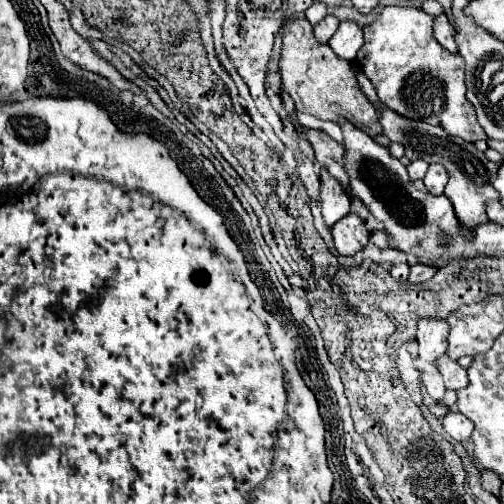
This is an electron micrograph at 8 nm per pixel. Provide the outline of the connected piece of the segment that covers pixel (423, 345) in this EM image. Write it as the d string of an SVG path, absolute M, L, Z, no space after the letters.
M421 318L417 324L417 342L419 342L419 358L427 362L435 362L437 356L445 354L449 324L439 318Z

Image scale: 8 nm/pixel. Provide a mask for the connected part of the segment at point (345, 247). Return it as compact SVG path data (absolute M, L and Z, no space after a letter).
M349 212L347 216L343 216L331 228L331 234L333 234L333 240L335 240L335 248L341 256L353 256L369 240L365 220L361 216L357 216L355 212Z

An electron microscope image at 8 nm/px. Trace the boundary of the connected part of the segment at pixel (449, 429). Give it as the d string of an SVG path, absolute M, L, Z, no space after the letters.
M449 412L445 418L441 418L443 428L447 432L447 436L455 442L467 442L471 438L473 432L473 422L469 418L465 418L459 412Z

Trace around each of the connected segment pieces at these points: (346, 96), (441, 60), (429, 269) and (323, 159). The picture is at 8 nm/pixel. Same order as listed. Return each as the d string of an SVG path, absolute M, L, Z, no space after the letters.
M305 18L287 20L281 32L283 32L283 48L281 48L279 72L285 90L295 100L297 110L311 114L319 120L337 122L339 118L345 118L355 128L367 132L371 138L377 138L381 134L379 112L361 92L357 78L351 72L351 64L339 58L327 44L317 42L317 38L313 36L313 26Z
M387 6L383 8L381 16L365 28L365 44L357 54L357 64L361 66L363 74L373 82L381 102L389 106L389 110L411 118L411 120L425 120L427 124L441 126L451 136L459 136L467 142L487 140L483 128L477 124L475 108L465 98L465 76L463 76L463 60L459 54L451 54L433 36L433 16L425 14L419 8L401 8L401 6Z
M415 264L411 266L411 274L409 274L409 282L425 282L431 276L435 276L437 266L429 266L429 264Z
M305 130L309 136L309 142L315 150L315 160L319 164L323 164L333 176L337 176L337 180L341 182L341 186L347 190L347 194L351 196L351 188L349 188L349 176L343 172L343 146L335 140L331 140L331 136L325 136L325 132L317 132L317 130Z

